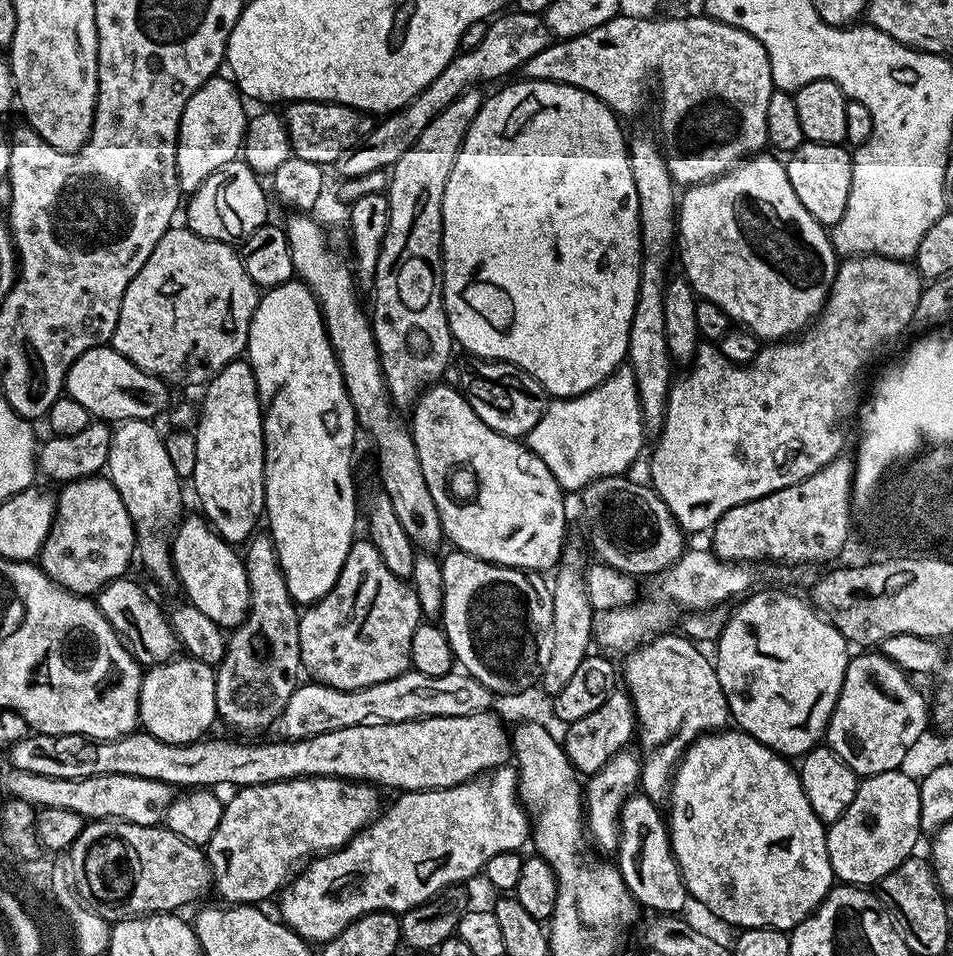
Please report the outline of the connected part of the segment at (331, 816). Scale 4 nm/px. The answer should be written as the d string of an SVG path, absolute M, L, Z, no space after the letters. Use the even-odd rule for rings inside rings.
M314 776L298 780L283 780L241 788L232 801L224 804L218 830L206 845L208 865L212 871L212 888L225 905L263 905L292 883L304 865L325 852L337 852L349 844L364 828L376 819L380 808L377 789L368 782L345 782L335 776Z

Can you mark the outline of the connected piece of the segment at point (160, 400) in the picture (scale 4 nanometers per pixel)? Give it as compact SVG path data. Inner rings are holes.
M108 344L86 350L68 368L64 379L64 392L74 402L86 406L88 413L100 422L119 422L122 420L155 421L155 416L162 417L169 411L169 385L160 377L134 366L130 358L122 358L118 350Z

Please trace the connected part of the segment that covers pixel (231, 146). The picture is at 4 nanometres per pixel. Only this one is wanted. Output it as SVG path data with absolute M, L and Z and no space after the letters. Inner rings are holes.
M217 74L186 102L176 135L176 169L180 191L191 194L198 190L206 178L241 155L244 131L248 128L249 113L244 113L245 97L231 79Z

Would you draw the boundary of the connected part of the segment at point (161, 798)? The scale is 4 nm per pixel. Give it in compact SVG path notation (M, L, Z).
M12 768L4 776L4 788L13 800L30 802L37 810L57 808L74 810L85 821L114 820L138 826L157 826L176 801L178 789L173 784L154 782L154 778L134 778L130 774L98 774L94 778L46 778Z

